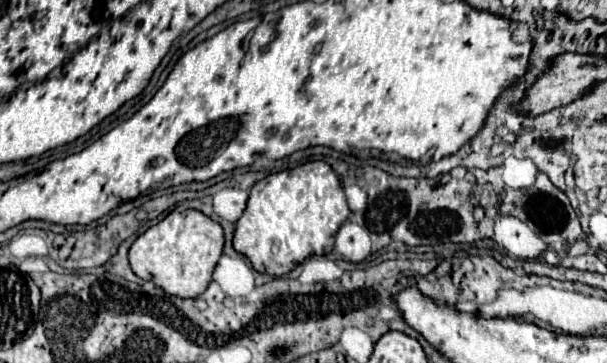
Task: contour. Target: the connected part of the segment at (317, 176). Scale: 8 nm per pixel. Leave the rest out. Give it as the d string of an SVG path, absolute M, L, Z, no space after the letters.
M307 162L293 170L269 174L251 192L245 214L235 224L233 248L245 254L261 274L283 276L311 254L329 254L335 232L347 220L349 206L339 178L327 162Z

